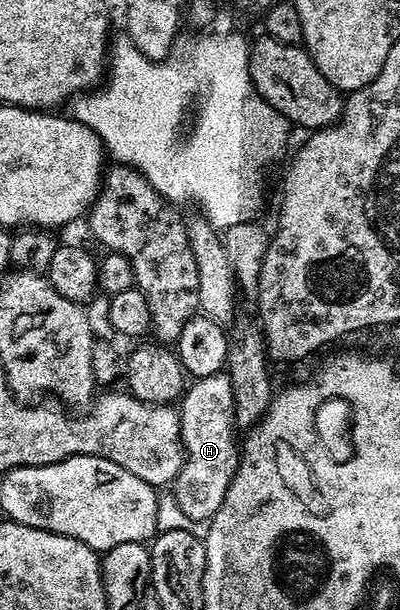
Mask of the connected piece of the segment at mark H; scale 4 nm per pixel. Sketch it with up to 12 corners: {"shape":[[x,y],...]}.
{"shape":[[229,374],[194,379],[177,409],[173,493],[210,520],[241,453]]}

